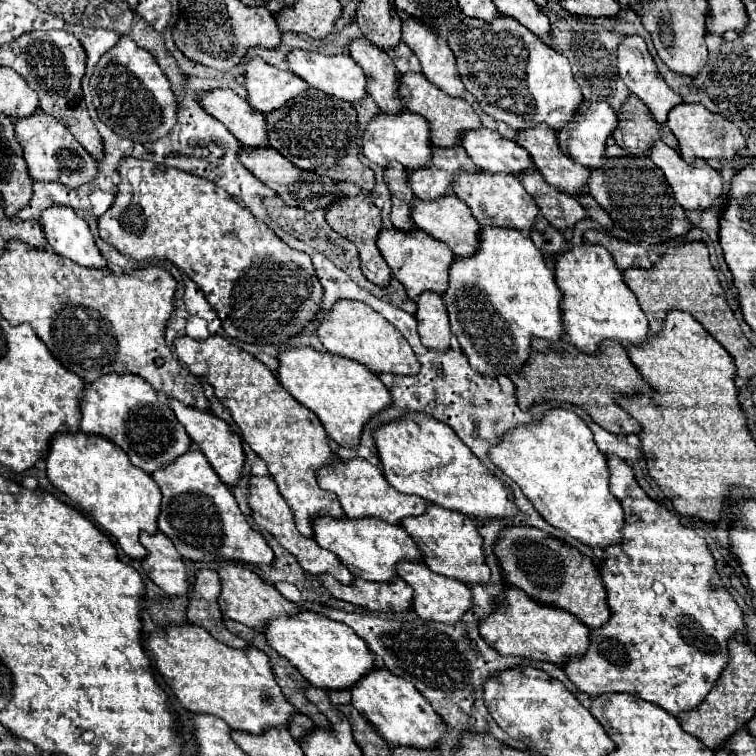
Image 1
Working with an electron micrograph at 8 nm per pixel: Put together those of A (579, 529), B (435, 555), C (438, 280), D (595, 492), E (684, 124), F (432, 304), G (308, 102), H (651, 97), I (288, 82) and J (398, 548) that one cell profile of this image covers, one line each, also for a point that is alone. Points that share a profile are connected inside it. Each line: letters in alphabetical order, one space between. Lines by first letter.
A D
B
C
E
F
G
H
I
J

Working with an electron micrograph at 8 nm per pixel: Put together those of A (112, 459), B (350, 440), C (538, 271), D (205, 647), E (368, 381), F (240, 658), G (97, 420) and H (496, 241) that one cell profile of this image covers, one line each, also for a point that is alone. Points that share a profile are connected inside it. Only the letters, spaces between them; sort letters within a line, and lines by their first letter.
A
B E
C H
D F
G

